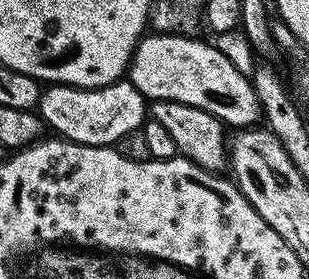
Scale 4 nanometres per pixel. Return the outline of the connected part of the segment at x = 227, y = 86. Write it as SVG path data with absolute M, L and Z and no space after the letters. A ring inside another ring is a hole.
M147 34L139 41L135 53L131 56L129 65L129 79L133 86L148 101L172 100L185 102L189 106L197 106L209 114L213 114L228 129L248 129L258 125L261 120L259 99L252 86L248 73L237 70L221 50L217 50L214 43L194 40L191 34Z

